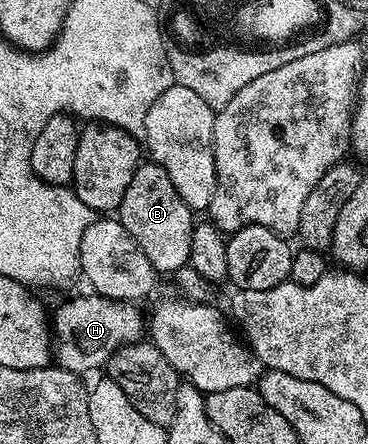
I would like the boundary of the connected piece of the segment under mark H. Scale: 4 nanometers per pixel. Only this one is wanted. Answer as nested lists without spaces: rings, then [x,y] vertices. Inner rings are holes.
[[[88,293],[85,299],[66,300],[60,307],[64,315],[57,319],[55,316],[54,319],[54,343],[58,348],[59,366],[65,371],[77,373],[96,371],[99,367],[101,370],[108,364],[112,354],[133,338],[130,328],[120,328],[120,319],[127,317],[128,309],[127,302],[117,302],[95,293]]]

